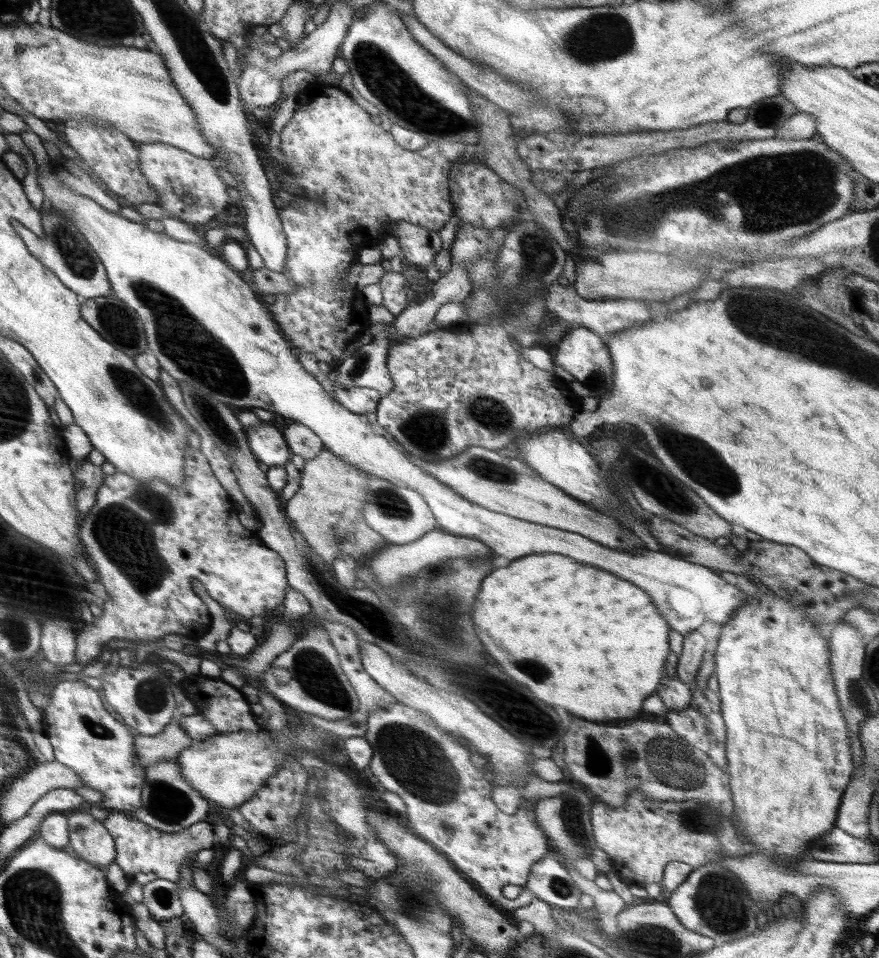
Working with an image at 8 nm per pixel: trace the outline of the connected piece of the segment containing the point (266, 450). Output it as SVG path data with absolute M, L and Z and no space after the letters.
M268 422L246 429L247 441L257 461L269 467L284 466L292 455L283 434Z

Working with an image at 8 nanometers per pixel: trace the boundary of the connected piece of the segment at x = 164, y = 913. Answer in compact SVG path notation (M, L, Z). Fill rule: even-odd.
M157 878L143 885L143 901L154 920L180 917L183 906L179 899L179 885L171 880Z

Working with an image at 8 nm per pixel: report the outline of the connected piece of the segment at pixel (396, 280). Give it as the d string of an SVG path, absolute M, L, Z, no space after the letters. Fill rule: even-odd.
M388 268L378 283L381 286L384 308L397 317L410 304L405 288L407 278L402 272L393 272Z

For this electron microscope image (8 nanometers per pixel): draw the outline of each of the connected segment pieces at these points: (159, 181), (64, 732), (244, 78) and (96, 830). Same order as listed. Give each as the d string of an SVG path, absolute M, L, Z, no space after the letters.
M140 143L140 169L159 193L157 205L184 222L216 223L230 202L226 185L209 159L194 156L185 150L162 143Z
M65 680L56 684L50 693L51 699L43 708L45 732L51 742L56 762L69 766L76 773L85 786L99 790L104 794L102 803L108 810L119 812L135 811L141 805L141 792L145 781L143 764L139 764L136 753L135 739L130 734L130 728L125 722L118 722L110 710L104 708L104 702L97 690L86 686L86 683Z
M255 66L246 67L236 83L242 109L248 117L252 117L252 111L258 107L275 109L283 98L281 81Z
M86 812L67 813L68 849L82 860L98 866L115 862L115 842L104 825Z

